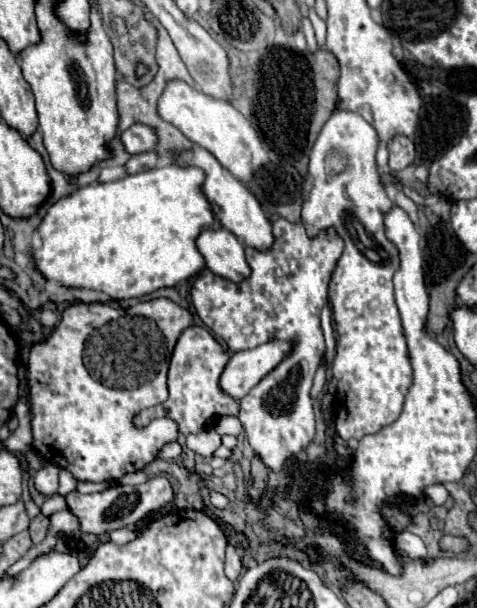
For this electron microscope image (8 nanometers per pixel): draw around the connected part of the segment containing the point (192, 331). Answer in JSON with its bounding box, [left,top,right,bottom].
[136,327,238,435]

